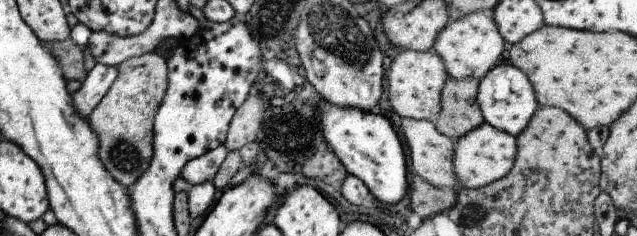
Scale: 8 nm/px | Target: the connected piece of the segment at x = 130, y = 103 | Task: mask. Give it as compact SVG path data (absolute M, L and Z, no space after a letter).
M154 52L130 57L115 66L117 75L88 115L98 136L98 158L122 186L130 186L148 168L152 156L153 118L167 87L165 58Z

